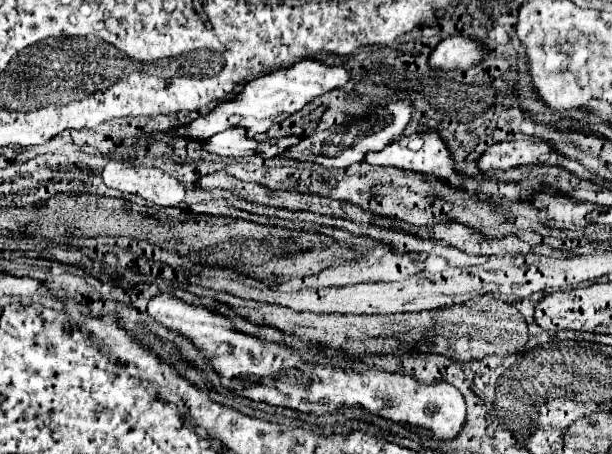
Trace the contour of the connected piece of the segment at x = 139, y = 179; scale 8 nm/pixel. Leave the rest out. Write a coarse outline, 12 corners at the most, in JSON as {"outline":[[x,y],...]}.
{"outline":[[114,157],[104,167],[108,187],[156,205],[182,205],[184,185],[156,167]]}

